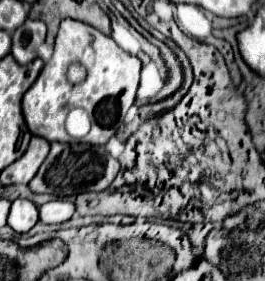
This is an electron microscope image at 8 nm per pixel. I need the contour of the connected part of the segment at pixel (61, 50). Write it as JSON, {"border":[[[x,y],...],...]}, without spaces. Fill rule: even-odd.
{"border":[[[65,18],[55,40],[53,58],[43,66],[39,78],[23,96],[23,114],[29,132],[33,136],[43,136],[49,142],[75,142],[65,130],[65,118],[71,108],[83,108],[91,114],[91,144],[107,144],[135,104],[139,72],[141,60],[119,48],[111,36],[105,36],[79,20]],[[71,64],[81,64],[85,68],[87,76],[83,82],[71,84],[67,80],[67,68]]]}

